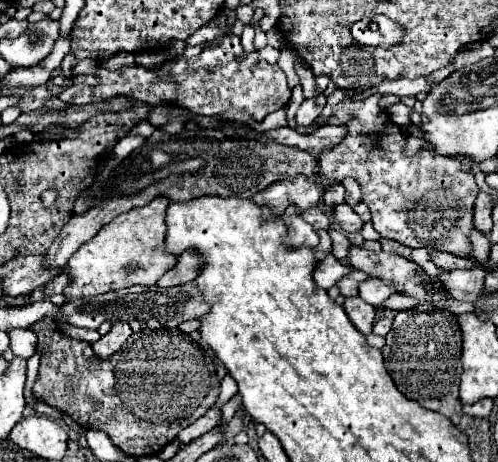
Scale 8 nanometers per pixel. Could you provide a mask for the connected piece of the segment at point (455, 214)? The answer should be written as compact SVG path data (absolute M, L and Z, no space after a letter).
M336 89L328 99L326 105L316 119L318 125L326 125L328 119L334 115L334 111L350 111L354 115L352 121L346 123L346 137L334 145L332 149L324 149L320 153L320 171L318 175L334 181L342 182L344 177L354 177L362 187L362 201L370 207L374 229L386 237L394 239L408 247L426 247L430 251L448 251L454 255L470 255L472 247L468 241L468 233L474 227L472 225L472 207L474 199L478 195L478 185L474 181L470 165L464 165L452 157L436 155L428 149L418 149L412 157L406 155L406 133L402 131L402 125L396 125L390 121L390 115L380 107L382 95L370 95L362 101L356 101L352 95L348 95L342 89Z

